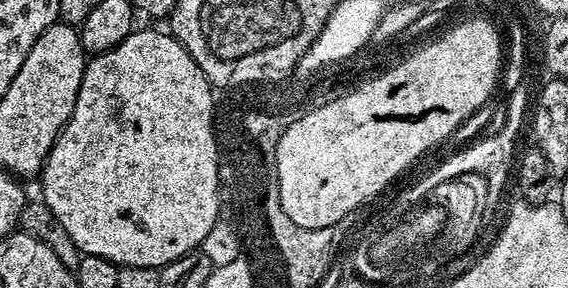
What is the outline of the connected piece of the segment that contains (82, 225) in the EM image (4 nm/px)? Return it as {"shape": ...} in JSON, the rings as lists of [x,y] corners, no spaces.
{"shape":[[[141,29],[129,33],[115,49],[91,56],[87,60],[80,91],[76,95],[76,107],[68,123],[59,133],[52,151],[46,156],[46,164],[40,170],[40,178],[42,177],[40,197],[48,207],[52,207],[52,215],[56,215],[60,223],[64,223],[68,235],[76,239],[76,247],[80,247],[83,254],[100,255],[117,266],[135,265],[157,269],[180,259],[186,253],[195,252],[201,246],[204,235],[212,231],[218,219],[220,173],[215,168],[217,153],[214,152],[214,144],[210,137],[210,125],[216,110],[216,102],[214,103],[215,90],[210,80],[202,74],[192,55],[188,55],[188,51],[173,35],[166,31],[157,33],[154,29]]]}

